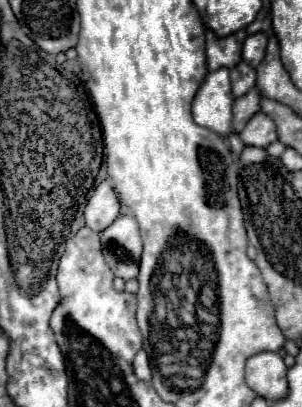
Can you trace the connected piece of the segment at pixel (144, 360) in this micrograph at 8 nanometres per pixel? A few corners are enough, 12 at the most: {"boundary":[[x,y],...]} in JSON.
{"boundary":[[144,349],[134,357],[134,373],[150,381],[150,363]]}

